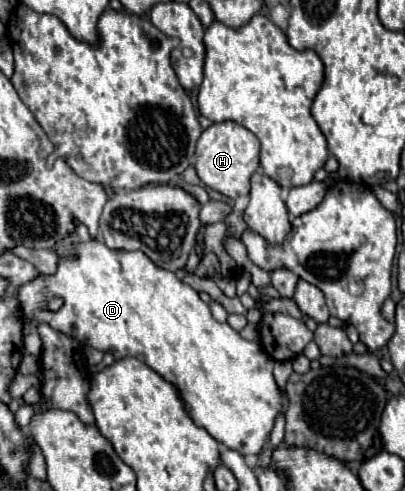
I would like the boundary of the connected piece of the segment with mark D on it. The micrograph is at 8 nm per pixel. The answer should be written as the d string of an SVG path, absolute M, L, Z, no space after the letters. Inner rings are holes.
M74 221L74 231L68 233L68 237L56 241L54 253L58 255L56 273L40 273L32 281L20 285L16 293L22 315L30 323L46 323L68 337L76 337L82 345L90 345L104 353L110 351L114 359L136 357L180 391L196 425L206 429L218 443L224 443L242 455L256 455L262 451L274 419L282 411L282 393L272 375L274 361L258 343L242 339L228 323L218 323L212 317L210 307L198 297L198 291L180 281L176 273L160 269L140 251L108 249L102 241L90 237L86 225L80 225L78 221ZM52 297L64 301L58 311L48 309Z

